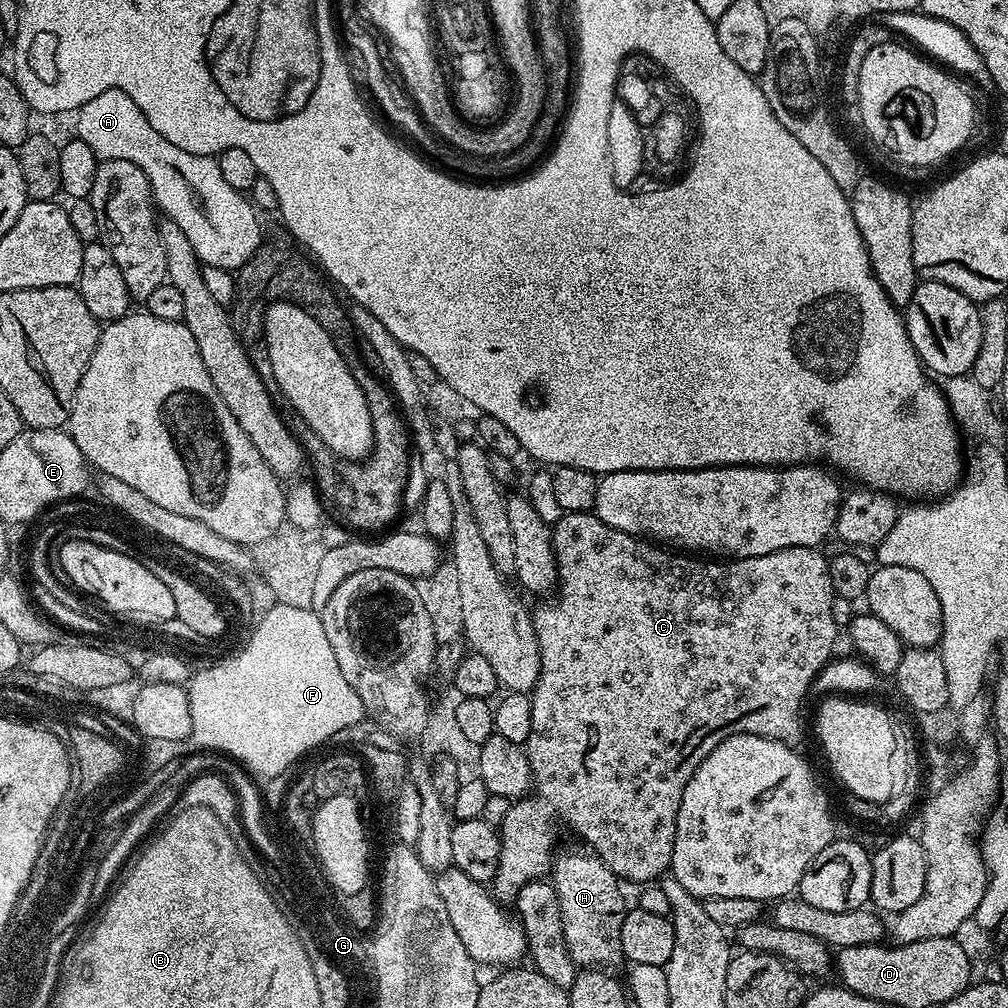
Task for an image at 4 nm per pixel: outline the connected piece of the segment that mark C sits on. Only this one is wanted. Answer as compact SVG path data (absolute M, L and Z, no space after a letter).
M566 512L559 517L561 520L554 524L552 528L552 545L556 551L556 575L558 577L558 587L555 589L553 598L549 604L544 604L540 609L531 613L534 634L537 635L538 646L541 654L540 677L530 691L532 698L532 717L530 718L530 738L526 745L529 758L529 766L532 771L534 787L527 795L521 796L510 806L506 818L498 826L500 833L500 853L498 854L498 870L496 877L492 879L490 891L497 900L501 902L515 901L516 896L526 886L535 880L545 879L552 871L554 853L556 846L556 824L565 824L576 836L581 836L585 840L587 847L600 857L600 860L611 870L621 881L633 880L636 886L644 886L649 882L659 881L672 867L672 855L674 854L674 830L678 822L678 806L682 806L682 790L686 790L686 782L694 778L694 770L698 770L701 762L718 747L726 738L738 734L754 734L755 736L765 736L771 740L777 740L789 746L799 745L800 740L800 711L804 708L804 699L810 696L812 684L816 676L833 659L836 648L836 632L838 625L834 622L832 613L832 602L834 593L830 582L830 570L828 569L829 557L823 556L823 551L814 548L787 548L786 550L774 550L774 554L762 554L754 558L742 558L741 560L728 560L721 562L716 558L693 558L688 554L677 554L672 550L665 550L647 539L631 536L622 530L614 530L614 526L606 526L592 512Z

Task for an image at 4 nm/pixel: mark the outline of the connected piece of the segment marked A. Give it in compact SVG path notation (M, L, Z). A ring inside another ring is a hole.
M111 88L86 102L80 117L80 132L86 146L94 150L97 161L134 162L134 166L146 174L159 211L167 219L178 222L182 234L190 238L190 246L194 246L201 265L239 270L260 249L261 217L252 207L251 199L222 178L216 157L190 154L190 150L181 150L174 142L166 142L166 138L150 126L134 98L121 88Z

